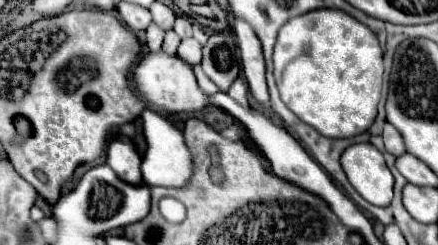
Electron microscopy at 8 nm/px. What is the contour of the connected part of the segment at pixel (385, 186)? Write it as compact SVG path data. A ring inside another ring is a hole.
M370 142L354 144L342 154L342 168L356 192L376 206L388 206L392 200L394 176L384 162L382 152Z

